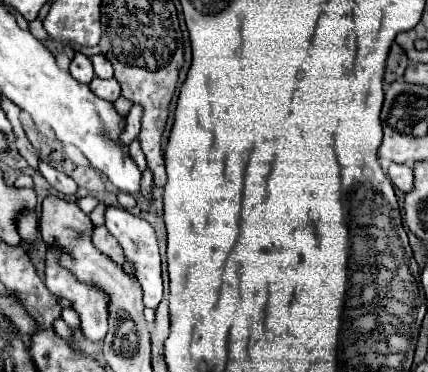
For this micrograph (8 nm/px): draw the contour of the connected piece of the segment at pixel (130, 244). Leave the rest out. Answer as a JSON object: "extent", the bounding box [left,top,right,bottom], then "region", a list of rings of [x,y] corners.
{"extent":[105,206,163,310],"region":[[[117,206],[107,208],[105,226],[117,238],[117,242],[121,244],[127,260],[133,262],[137,282],[143,288],[143,304],[145,304],[145,308],[155,310],[157,304],[163,298],[163,282],[161,282],[161,258],[159,258],[159,248],[157,248],[157,238],[155,238],[153,228],[149,226],[149,222],[145,222],[139,216],[133,216],[131,212],[127,212],[123,208],[117,208]]]}

